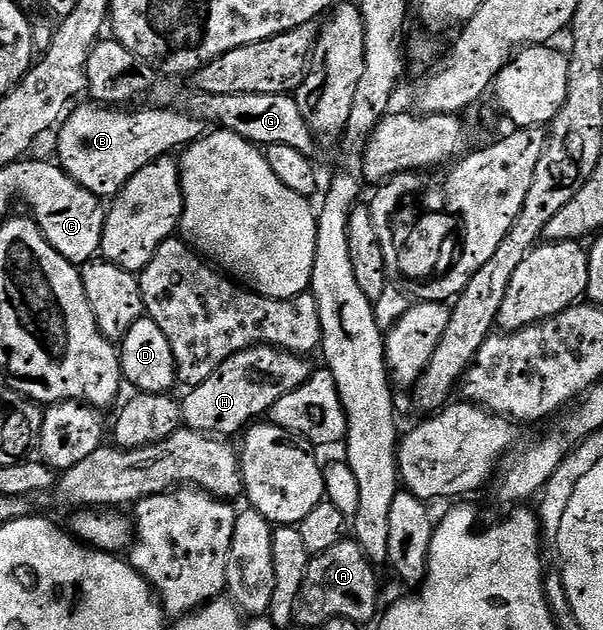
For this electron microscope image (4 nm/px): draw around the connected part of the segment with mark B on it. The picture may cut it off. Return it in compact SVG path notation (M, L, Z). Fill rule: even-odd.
M101 104L78 105L77 111L66 122L61 123L56 131L57 158L62 170L69 174L87 192L91 192L102 200L112 200L120 194L121 189L147 164L151 164L157 158L164 158L174 153L173 149L190 146L206 133L206 123L200 122L186 114L184 109L169 110L173 108L153 108L157 110L145 110L149 108L137 108L132 112L122 112L117 108L106 108Z

